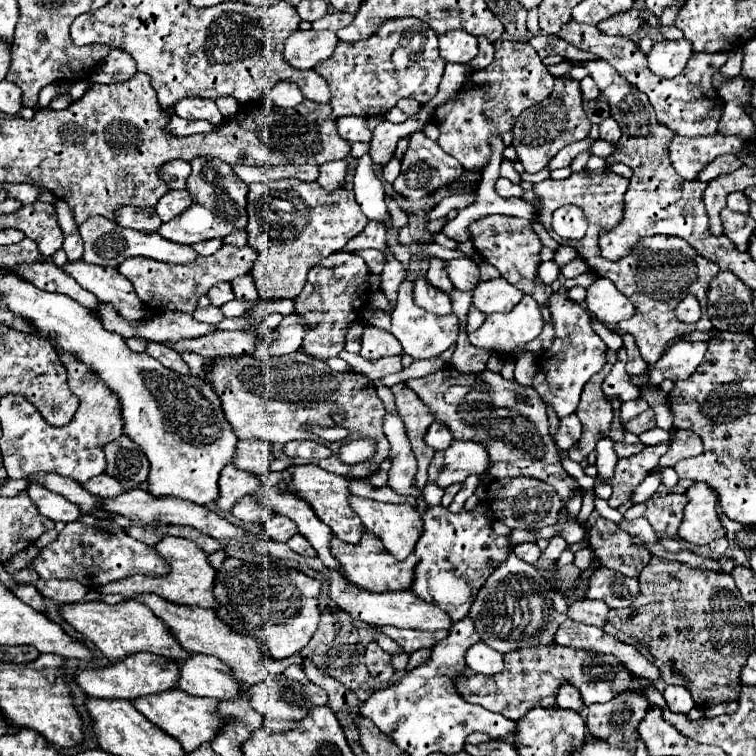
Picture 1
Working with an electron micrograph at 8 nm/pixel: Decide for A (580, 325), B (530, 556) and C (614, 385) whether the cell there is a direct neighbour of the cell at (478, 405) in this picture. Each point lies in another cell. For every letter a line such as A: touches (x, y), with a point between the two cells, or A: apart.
A: touches (539, 394)
B: apart
C: apart

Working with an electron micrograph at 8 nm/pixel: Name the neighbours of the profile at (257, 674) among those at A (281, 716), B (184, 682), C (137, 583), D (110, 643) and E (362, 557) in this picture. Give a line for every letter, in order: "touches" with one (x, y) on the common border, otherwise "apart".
A: touches (277, 675)
B: touches (220, 661)
C: touches (171, 601)
D: touches (163, 624)
E: apart

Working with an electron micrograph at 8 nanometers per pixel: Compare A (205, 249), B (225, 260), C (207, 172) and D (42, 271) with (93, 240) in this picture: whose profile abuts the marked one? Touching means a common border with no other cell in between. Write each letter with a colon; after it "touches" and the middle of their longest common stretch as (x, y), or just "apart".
A: touches (195, 251)
B: touches (158, 260)
C: touches (173, 241)
D: apart

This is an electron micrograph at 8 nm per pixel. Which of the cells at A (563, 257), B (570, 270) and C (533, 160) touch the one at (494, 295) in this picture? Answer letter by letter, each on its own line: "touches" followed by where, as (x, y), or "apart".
A: apart
B: apart
C: apart

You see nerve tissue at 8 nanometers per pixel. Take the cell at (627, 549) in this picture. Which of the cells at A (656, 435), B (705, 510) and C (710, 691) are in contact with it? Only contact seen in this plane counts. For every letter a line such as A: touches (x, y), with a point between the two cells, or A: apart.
A: apart
B: apart
C: touches (646, 566)

